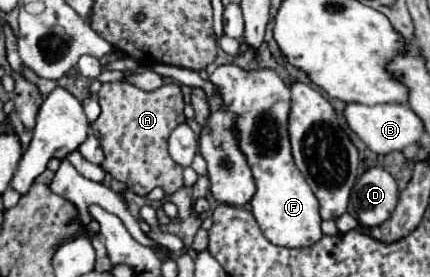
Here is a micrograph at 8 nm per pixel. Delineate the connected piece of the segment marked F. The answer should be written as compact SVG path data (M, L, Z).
M218 65L210 81L220 95L222 107L236 115L238 147L242 149L256 183L256 193L250 201L266 239L280 247L308 247L322 237L318 199L298 173L288 139L290 89L274 69L244 69L238 65Z

